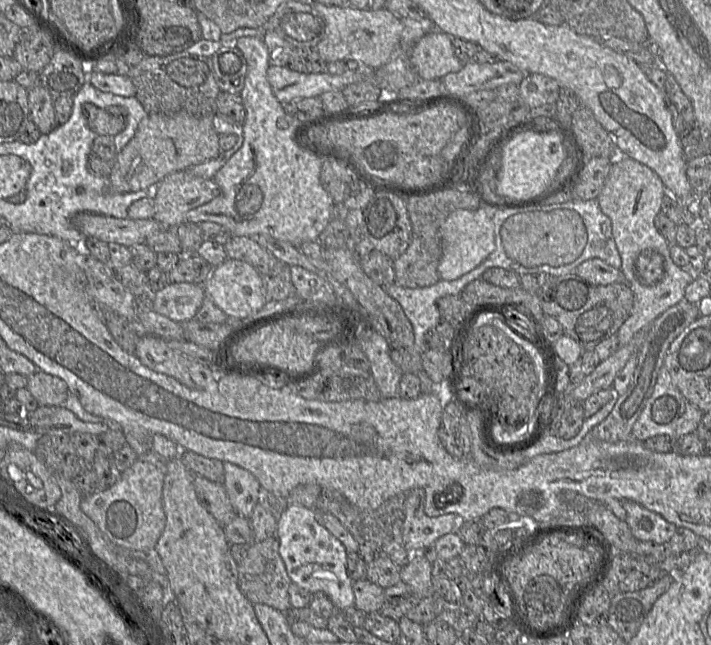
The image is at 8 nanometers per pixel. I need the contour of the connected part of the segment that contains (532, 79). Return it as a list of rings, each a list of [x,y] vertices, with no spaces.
[[[526,74],[519,84],[519,99],[530,109],[556,103],[559,95],[559,84],[543,74]]]

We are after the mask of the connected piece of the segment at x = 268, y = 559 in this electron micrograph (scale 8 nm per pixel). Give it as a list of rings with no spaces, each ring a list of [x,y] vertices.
[[[276,536],[249,544],[244,558],[238,563],[238,585],[241,592],[252,604],[266,604],[280,612],[287,613],[291,608],[288,589],[292,583],[285,564],[279,554],[279,541]]]

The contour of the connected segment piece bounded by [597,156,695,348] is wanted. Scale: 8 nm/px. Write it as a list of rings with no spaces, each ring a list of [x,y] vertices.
[[[617,156],[611,159],[611,163],[610,172],[597,201],[602,212],[611,220],[612,235],[622,261],[620,270],[634,295],[632,311],[617,332],[620,348],[628,344],[636,333],[648,327],[664,311],[685,299],[685,289],[695,279],[695,274],[673,262],[669,243],[655,227],[655,218],[661,212],[665,194],[665,185],[657,173],[628,156]]]

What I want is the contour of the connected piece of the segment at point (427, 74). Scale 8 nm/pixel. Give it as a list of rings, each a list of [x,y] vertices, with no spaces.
[[[432,29],[414,45],[410,62],[417,78],[423,80],[440,80],[464,66],[455,56],[452,37],[437,29]]]

